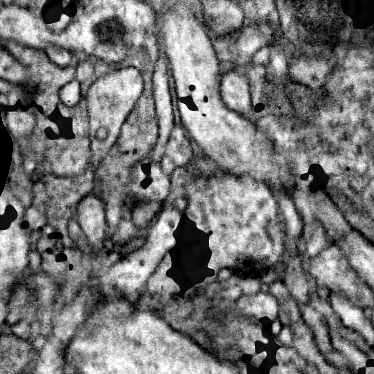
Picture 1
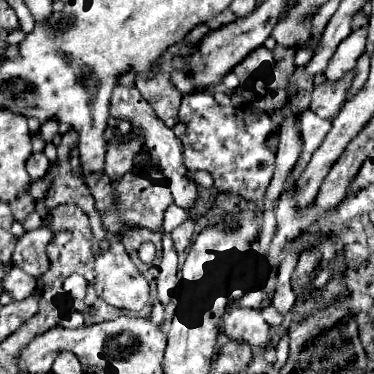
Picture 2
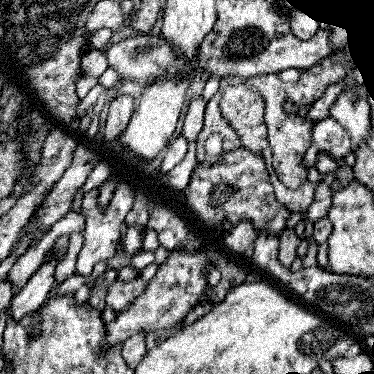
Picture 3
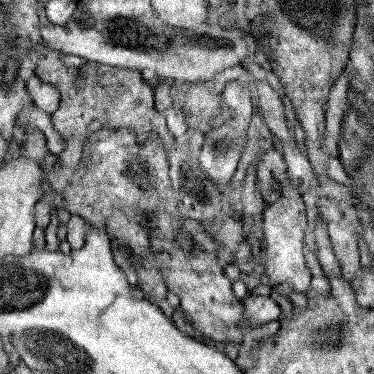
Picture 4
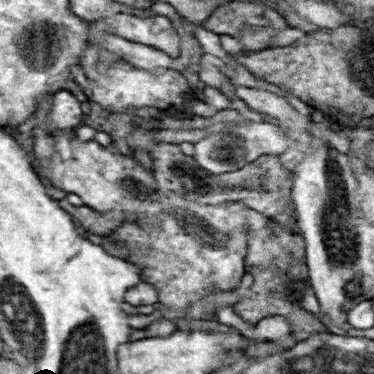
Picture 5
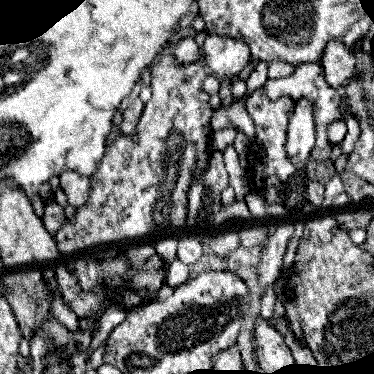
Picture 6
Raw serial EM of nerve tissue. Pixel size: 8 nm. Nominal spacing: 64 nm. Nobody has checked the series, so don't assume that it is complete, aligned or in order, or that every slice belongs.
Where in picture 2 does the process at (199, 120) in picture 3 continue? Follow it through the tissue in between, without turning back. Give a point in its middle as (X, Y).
(166, 281)

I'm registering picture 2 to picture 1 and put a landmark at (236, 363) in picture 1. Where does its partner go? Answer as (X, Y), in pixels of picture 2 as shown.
(229, 9)

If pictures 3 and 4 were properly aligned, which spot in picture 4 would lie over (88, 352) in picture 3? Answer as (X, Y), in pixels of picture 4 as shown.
(292, 360)

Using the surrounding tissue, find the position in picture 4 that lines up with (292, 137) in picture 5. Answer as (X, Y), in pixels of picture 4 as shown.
(238, 83)

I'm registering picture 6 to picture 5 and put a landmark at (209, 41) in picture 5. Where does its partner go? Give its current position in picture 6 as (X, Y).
(335, 184)

